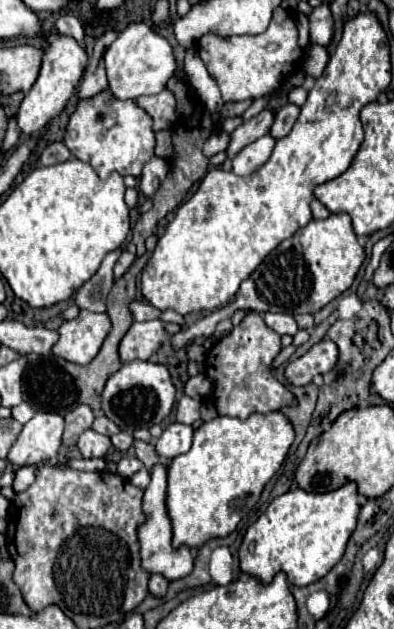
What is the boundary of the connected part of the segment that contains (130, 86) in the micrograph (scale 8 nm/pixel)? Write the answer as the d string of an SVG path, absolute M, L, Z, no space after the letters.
M140 21L130 23L118 39L108 47L106 55L106 71L108 71L108 83L110 91L118 99L136 99L140 95L156 95L164 91L168 79L176 73L176 57L172 51L172 45L166 37L158 33L152 23Z

